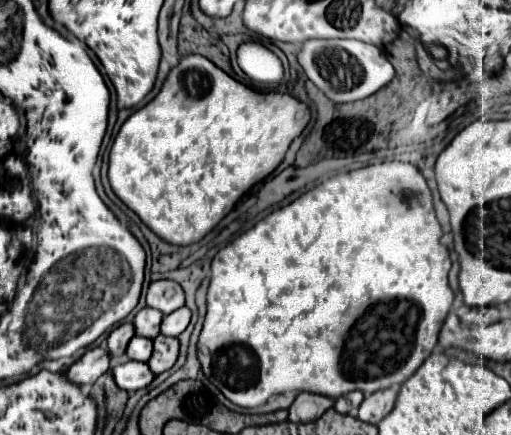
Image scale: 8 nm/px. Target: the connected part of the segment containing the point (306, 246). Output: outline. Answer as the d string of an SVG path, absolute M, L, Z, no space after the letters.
M384 161L326 179L290 205L272 211L268 217L258 221L252 229L216 253L208 287L208 313L198 341L198 359L202 363L204 375L222 391L226 399L238 407L258 407L264 405L272 395L286 391L308 391L336 399L350 391L374 393L388 387L400 387L436 347L440 327L454 303L454 291L448 285L448 271L452 261L448 247L442 245L440 239L442 227L434 213L432 193L416 165Z

